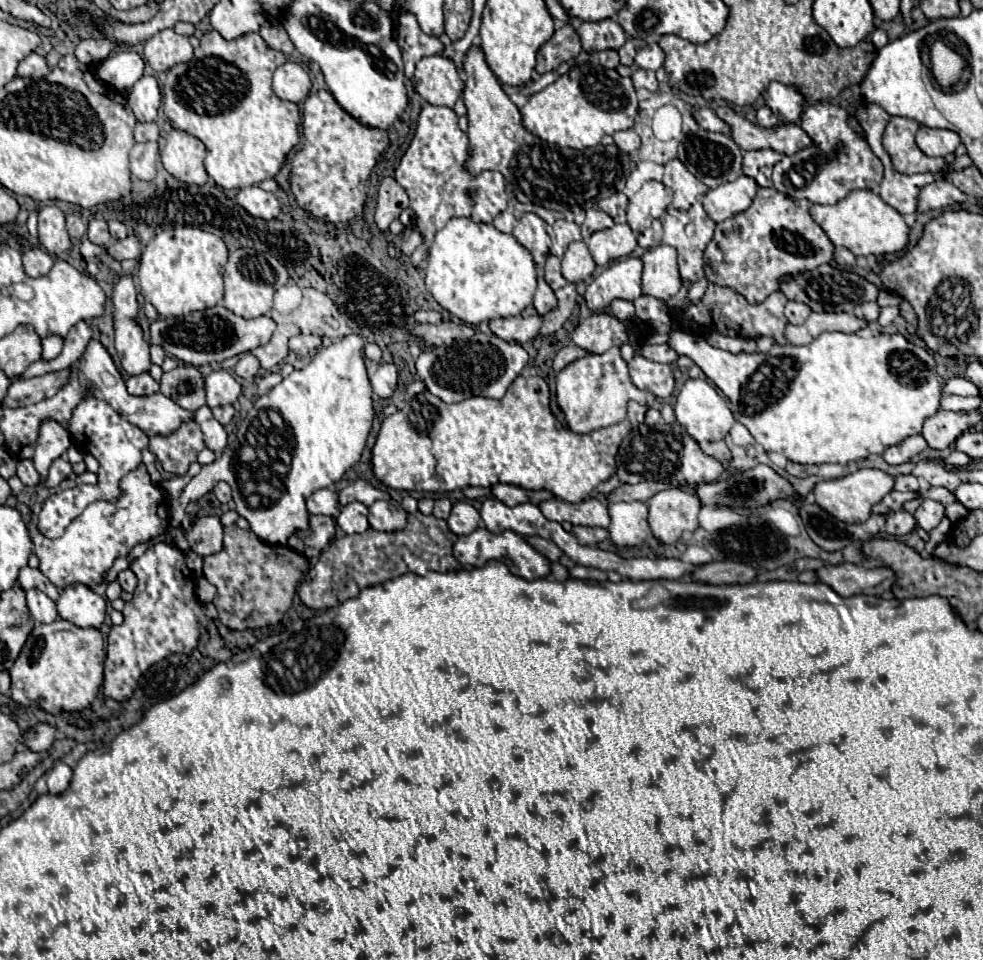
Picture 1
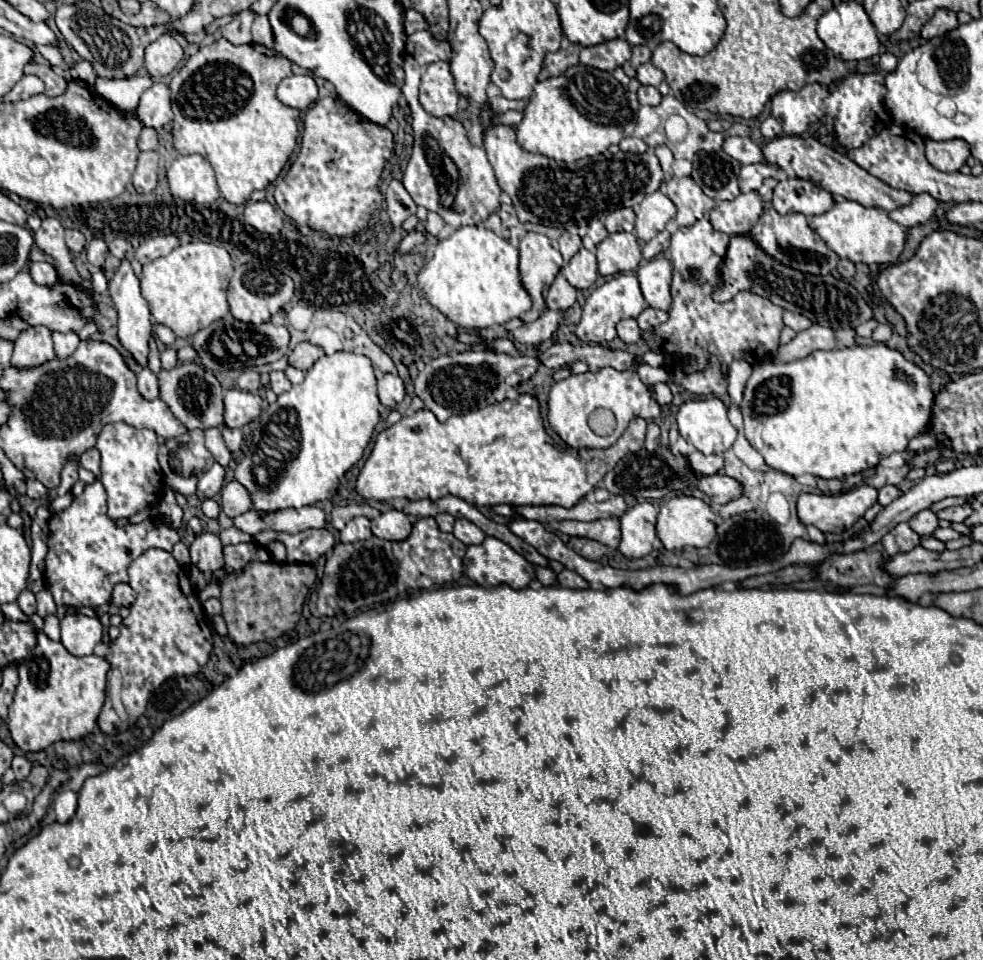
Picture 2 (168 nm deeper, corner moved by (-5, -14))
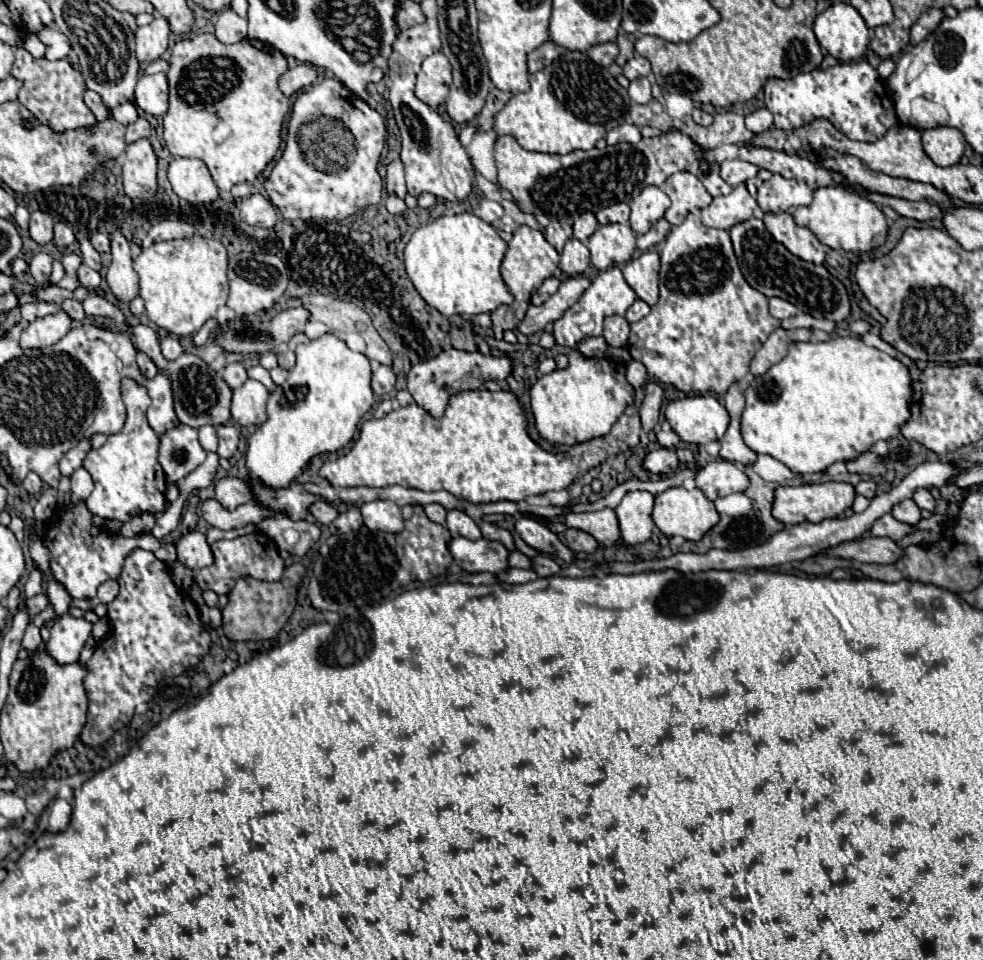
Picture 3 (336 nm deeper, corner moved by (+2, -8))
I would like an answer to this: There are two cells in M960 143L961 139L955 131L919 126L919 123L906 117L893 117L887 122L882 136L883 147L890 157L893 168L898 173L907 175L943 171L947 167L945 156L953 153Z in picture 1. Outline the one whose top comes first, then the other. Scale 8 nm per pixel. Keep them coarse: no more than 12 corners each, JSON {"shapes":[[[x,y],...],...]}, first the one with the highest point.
{"shapes":[[[887,122],[882,144],[893,168],[907,175],[943,171],[916,142],[919,123]],[[919,126],[919,149],[928,157],[953,153],[961,139],[949,129]]]}

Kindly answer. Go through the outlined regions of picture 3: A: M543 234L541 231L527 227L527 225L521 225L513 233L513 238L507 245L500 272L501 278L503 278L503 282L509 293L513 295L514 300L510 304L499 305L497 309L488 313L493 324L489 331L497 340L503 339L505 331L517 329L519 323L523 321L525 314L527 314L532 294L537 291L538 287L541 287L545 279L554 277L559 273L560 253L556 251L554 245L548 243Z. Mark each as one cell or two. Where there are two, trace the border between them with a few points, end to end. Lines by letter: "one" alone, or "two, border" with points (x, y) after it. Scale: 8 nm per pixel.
A: one

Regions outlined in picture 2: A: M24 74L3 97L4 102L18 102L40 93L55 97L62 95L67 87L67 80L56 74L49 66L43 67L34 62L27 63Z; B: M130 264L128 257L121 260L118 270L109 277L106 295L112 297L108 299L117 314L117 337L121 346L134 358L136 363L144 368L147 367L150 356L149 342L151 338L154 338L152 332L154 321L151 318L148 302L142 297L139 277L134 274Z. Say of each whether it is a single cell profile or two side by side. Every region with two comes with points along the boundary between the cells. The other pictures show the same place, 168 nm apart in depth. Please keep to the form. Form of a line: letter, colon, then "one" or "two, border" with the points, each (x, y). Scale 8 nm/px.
A: two, border (25, 74), (35, 74), (44, 84), (43, 92)
B: one

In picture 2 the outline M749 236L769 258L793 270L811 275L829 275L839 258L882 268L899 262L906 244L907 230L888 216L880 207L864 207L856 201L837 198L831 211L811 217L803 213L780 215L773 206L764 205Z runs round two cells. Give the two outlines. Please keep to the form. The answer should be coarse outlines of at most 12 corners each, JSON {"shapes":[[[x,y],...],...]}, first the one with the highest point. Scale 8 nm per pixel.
{"shapes":[[[837,198],[808,217],[839,258],[899,262],[907,230],[880,207]],[[764,205],[749,236],[793,270],[829,275],[839,257],[803,213]]]}

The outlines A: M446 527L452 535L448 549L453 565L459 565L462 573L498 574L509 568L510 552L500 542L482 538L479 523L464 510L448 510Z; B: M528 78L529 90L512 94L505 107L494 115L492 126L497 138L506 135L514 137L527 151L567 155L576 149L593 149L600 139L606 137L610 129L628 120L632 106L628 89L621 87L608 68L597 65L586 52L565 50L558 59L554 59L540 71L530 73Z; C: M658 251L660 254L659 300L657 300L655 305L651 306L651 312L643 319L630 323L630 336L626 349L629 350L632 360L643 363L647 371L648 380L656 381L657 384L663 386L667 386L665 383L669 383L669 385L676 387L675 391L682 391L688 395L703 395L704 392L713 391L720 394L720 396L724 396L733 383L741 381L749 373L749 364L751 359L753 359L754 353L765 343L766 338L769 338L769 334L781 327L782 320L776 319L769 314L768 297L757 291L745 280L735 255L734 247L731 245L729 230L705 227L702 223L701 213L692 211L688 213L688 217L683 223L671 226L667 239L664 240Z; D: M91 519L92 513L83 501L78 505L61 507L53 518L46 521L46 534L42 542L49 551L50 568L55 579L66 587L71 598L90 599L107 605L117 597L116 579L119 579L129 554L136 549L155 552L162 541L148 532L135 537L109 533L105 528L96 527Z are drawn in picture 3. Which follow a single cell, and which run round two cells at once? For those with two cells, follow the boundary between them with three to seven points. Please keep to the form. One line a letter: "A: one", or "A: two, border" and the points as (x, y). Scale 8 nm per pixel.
A: two, border (452, 537), (462, 535), (471, 539), (481, 538)
B: one
C: one
D: two, border (115, 580), (105, 580), (96, 589), (95, 600)

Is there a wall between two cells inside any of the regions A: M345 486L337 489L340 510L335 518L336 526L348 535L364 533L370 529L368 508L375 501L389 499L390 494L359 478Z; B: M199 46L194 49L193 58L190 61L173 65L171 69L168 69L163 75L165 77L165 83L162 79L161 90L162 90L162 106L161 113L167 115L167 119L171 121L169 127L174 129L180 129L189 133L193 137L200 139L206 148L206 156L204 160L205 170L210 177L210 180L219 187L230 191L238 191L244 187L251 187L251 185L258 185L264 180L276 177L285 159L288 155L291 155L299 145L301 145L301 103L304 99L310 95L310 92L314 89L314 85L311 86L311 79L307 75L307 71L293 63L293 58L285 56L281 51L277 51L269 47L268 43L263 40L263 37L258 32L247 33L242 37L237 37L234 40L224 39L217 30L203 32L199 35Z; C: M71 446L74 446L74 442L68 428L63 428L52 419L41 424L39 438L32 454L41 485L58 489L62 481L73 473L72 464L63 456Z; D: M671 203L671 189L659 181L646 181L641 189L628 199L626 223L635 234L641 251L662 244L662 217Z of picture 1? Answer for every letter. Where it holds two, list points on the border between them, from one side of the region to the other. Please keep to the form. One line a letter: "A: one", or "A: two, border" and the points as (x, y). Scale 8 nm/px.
A: two, border (340, 506), (357, 500), (367, 508)
B: two, border (289, 57), (272, 73), (271, 87), (280, 98), (297, 102), (300, 105)
C: two, border (62, 456), (59, 455), (47, 469), (44, 484)
D: two, border (660, 219), (655, 218), (648, 227), (637, 233)

